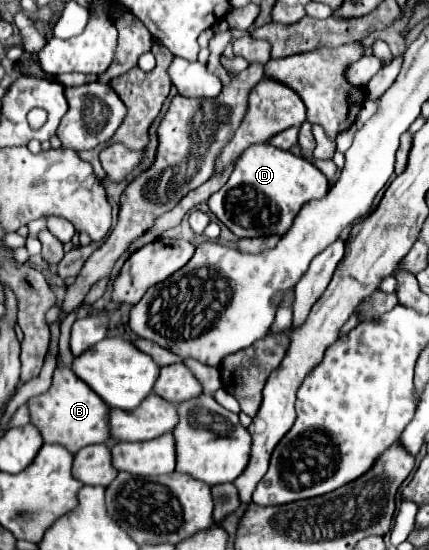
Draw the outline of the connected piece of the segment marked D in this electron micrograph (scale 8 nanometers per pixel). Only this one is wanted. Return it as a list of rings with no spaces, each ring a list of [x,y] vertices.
[[[255,143],[249,145],[237,159],[229,181],[209,197],[209,209],[213,215],[217,215],[217,219],[227,225],[239,239],[241,237],[269,237],[269,235],[281,235],[287,233],[287,229],[291,227],[295,215],[299,213],[299,209],[311,201],[311,199],[319,199],[327,193],[327,177],[307,159],[297,157],[289,151],[283,151],[279,147],[273,147],[269,143]]]

